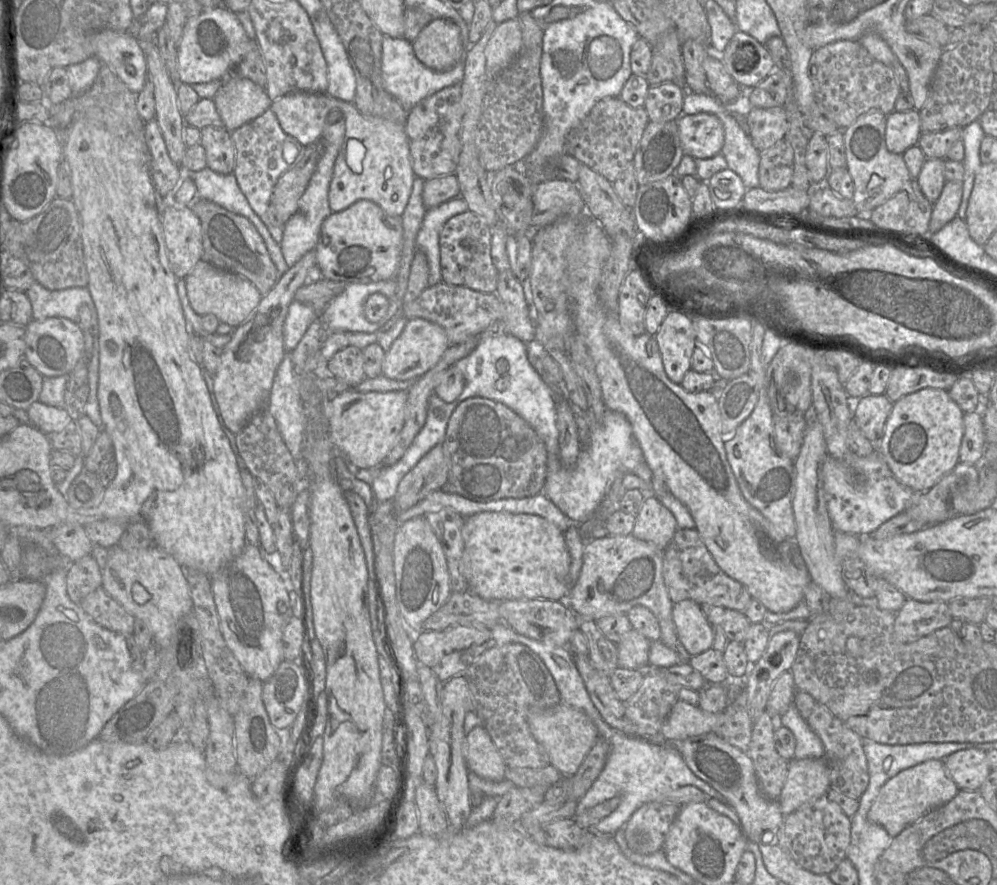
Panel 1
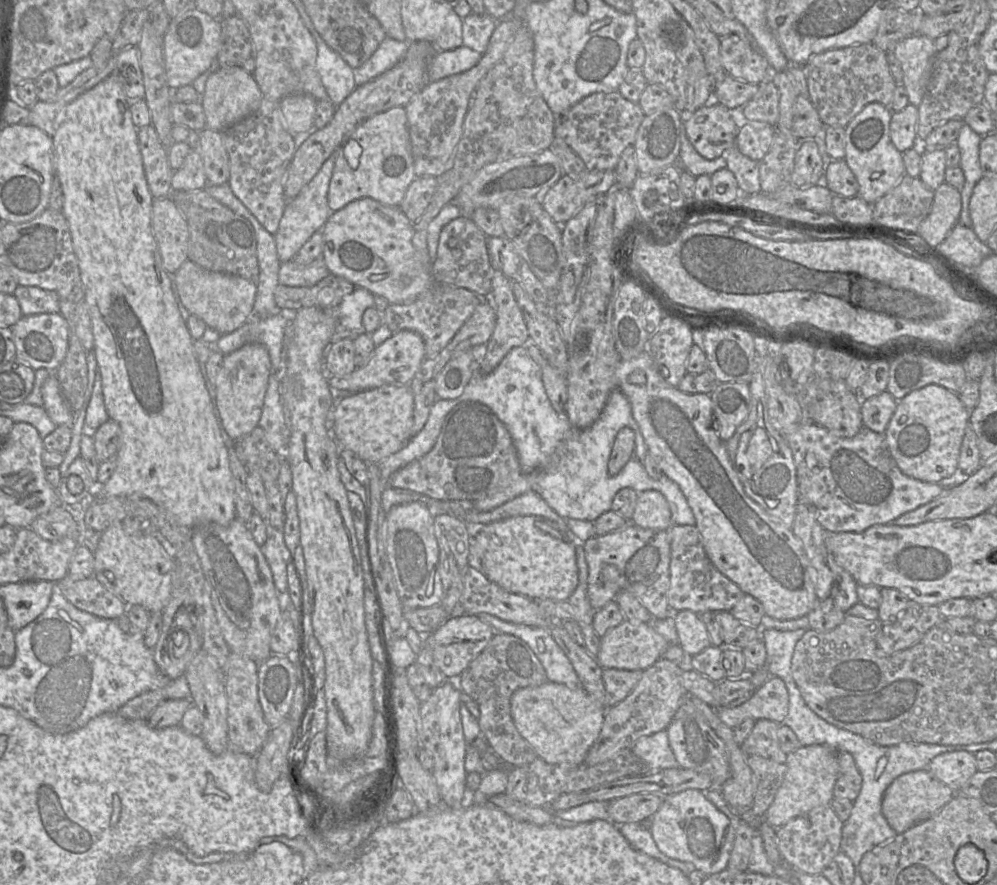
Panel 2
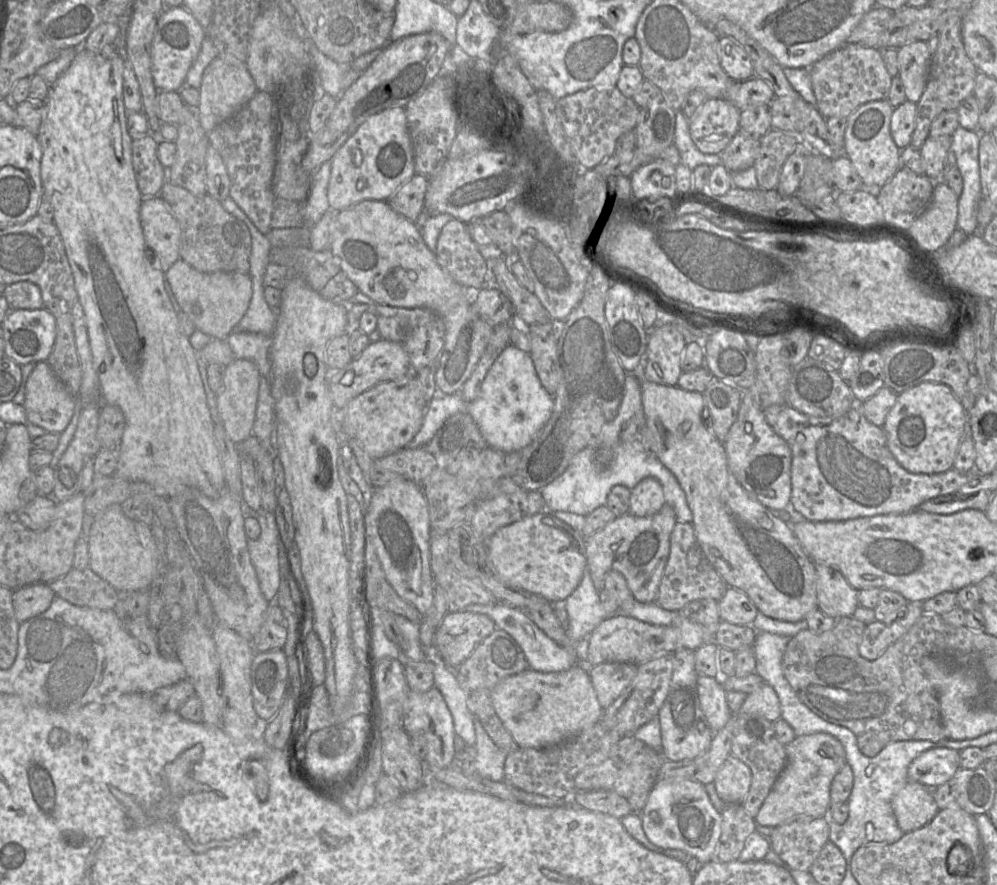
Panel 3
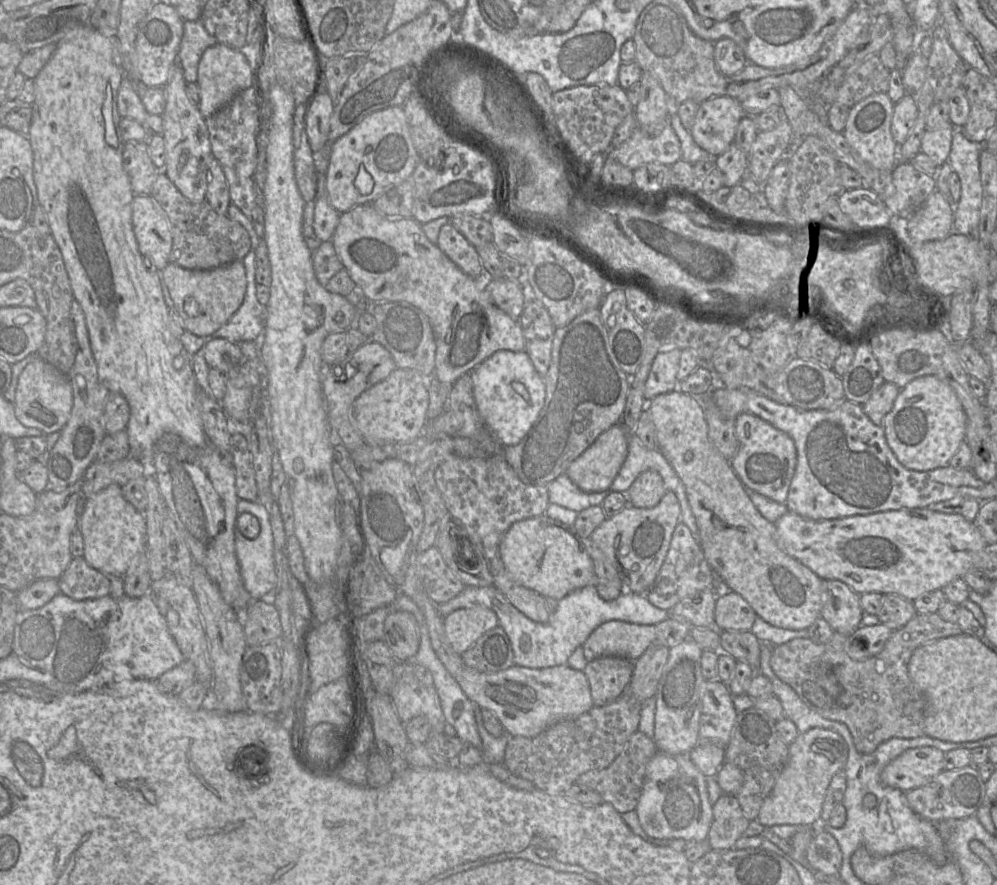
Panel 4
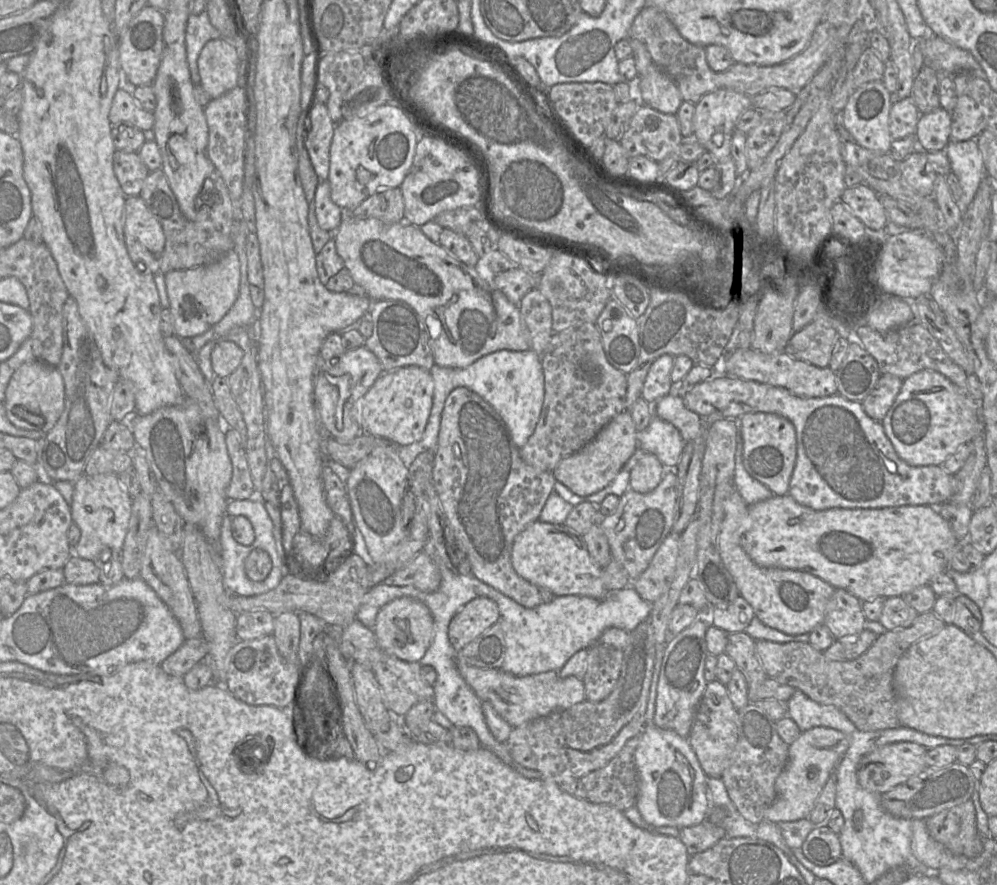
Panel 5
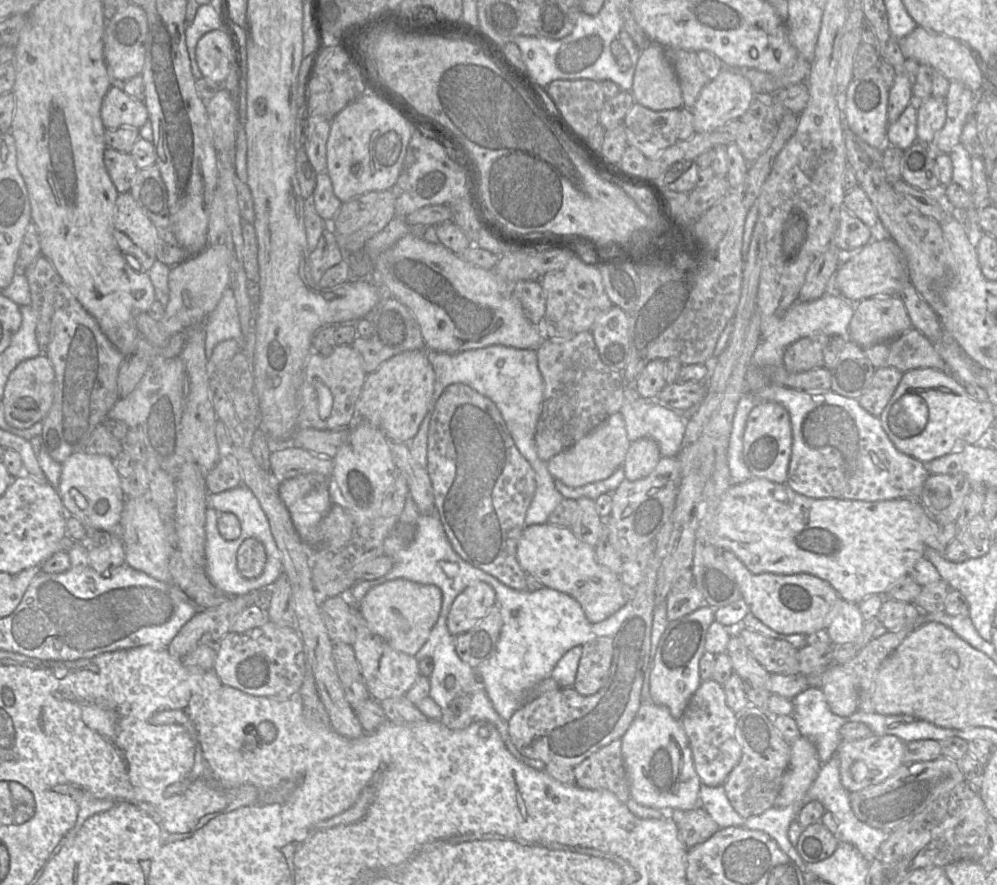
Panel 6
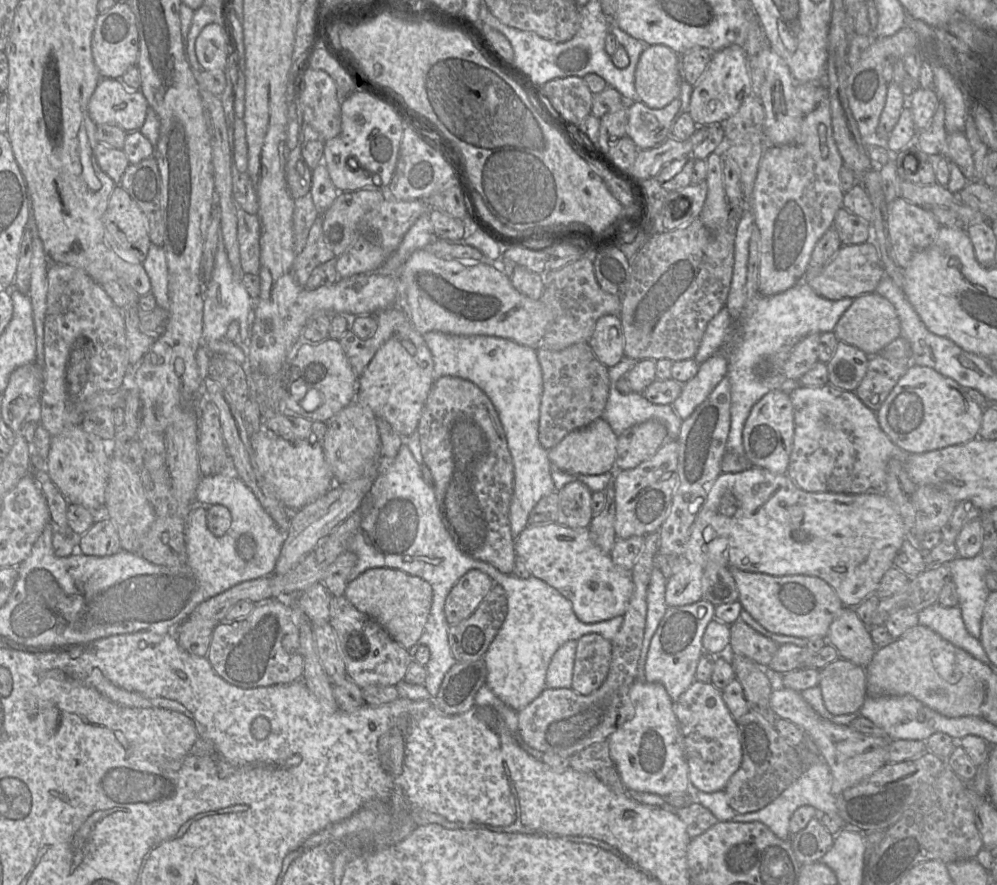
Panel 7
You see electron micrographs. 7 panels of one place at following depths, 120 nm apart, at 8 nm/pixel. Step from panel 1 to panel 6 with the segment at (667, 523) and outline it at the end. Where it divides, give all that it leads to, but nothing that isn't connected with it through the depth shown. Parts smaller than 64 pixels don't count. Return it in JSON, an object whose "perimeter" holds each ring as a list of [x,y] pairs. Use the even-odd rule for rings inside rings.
{"perimeter":[[[640,438],[631,442],[623,470],[629,481],[647,477],[657,466],[661,458],[658,444],[650,438]]]}

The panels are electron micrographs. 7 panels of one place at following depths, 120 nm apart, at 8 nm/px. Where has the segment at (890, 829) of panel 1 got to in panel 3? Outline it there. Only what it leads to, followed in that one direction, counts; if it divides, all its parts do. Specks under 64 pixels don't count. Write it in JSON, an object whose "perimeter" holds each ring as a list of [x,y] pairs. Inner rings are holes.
{"perimeter":[[[908,781],[892,800],[899,828],[906,834],[928,824],[939,812],[932,790]]]}

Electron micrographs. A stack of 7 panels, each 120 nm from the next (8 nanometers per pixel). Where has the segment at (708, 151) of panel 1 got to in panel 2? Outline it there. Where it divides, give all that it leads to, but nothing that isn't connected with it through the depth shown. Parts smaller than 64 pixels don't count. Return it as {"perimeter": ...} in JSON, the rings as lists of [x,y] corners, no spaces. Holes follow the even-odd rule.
{"perimeter":[[[711,100],[709,104],[697,109],[694,113],[682,113],[686,135],[696,151],[707,160],[720,157],[724,151],[735,144],[738,129],[744,125],[734,118],[733,112],[720,103]]]}

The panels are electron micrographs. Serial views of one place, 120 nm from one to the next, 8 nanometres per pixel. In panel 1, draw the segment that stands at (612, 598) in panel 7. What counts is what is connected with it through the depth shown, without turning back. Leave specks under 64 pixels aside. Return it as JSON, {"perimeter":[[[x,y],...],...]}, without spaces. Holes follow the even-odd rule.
{"perimeter":[[[482,512],[465,518],[462,527],[464,541],[463,554],[459,563],[459,572],[468,584],[468,590],[486,601],[504,600],[551,600],[565,602],[570,586],[568,576],[570,571],[570,556],[565,544],[564,533],[554,524],[537,515],[512,514],[508,512]]]}

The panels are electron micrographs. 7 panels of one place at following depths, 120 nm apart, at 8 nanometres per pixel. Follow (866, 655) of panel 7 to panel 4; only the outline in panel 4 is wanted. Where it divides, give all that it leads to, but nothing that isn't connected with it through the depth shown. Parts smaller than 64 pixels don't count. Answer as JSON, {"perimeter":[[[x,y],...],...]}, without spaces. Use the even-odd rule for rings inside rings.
{"perimeter":[[[824,580],[821,616],[835,632],[852,634],[861,625],[863,614],[858,593],[840,580]]]}

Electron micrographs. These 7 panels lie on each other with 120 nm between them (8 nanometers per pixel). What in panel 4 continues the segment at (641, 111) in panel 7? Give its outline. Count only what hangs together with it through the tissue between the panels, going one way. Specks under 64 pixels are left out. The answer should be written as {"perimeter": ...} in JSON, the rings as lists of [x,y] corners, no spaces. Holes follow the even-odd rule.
{"perimeter":[[[637,122],[630,138],[616,148],[610,147],[607,158],[632,171],[651,162],[670,167],[681,159],[681,145],[670,123],[659,135],[649,135]]]}

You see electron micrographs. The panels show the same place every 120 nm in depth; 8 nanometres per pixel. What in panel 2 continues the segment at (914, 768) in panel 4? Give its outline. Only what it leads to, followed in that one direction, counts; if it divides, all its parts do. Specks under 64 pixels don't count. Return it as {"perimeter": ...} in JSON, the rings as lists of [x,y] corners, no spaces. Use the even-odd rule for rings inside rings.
{"perimeter":[[[953,751],[937,755],[930,762],[928,770],[936,779],[956,793],[960,792],[978,771],[975,755],[967,751]]]}

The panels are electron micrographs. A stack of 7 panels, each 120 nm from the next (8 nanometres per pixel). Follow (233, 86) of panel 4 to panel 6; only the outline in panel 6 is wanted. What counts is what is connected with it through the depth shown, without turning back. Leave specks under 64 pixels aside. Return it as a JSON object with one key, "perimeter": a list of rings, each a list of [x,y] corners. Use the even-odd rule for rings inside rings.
{"perimeter":[[[221,28],[204,34],[196,46],[196,61],[202,77],[223,85],[234,63],[230,39]]]}

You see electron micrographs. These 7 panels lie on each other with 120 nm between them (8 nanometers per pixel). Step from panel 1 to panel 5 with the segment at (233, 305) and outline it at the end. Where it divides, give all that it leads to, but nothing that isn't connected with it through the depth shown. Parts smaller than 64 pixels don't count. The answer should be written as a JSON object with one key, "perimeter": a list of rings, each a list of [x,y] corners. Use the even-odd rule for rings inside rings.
{"perimeter":[[[232,249],[213,263],[191,269],[172,270],[164,278],[174,335],[180,339],[192,338],[218,323],[236,301],[240,286],[239,258]]]}

